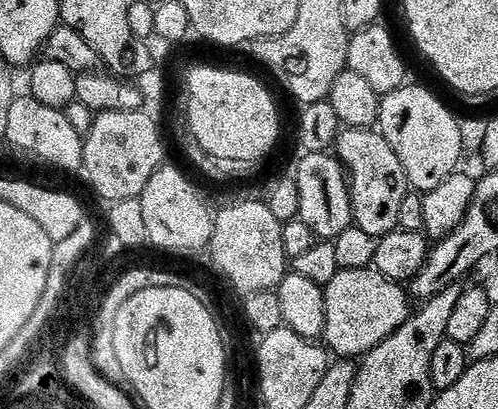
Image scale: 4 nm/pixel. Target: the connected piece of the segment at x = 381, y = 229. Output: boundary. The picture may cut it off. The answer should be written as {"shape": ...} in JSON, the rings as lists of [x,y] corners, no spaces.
{"shape":[[[350,127],[341,130],[336,139],[335,154],[346,168],[350,180],[348,192],[352,195],[352,222],[358,229],[379,241],[399,228],[398,212],[402,197],[410,194],[406,169],[398,161],[398,153],[390,149],[390,141],[379,130],[367,127]]]}

